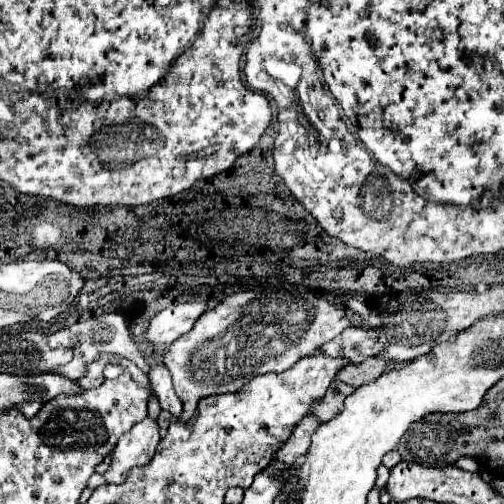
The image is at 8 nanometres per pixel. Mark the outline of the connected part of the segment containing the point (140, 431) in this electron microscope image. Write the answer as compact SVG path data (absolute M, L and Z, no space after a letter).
M150 416L140 420L132 430L120 436L110 470L106 472L106 480L110 484L124 482L124 474L134 466L144 466L154 456L154 450L160 442L158 422Z

